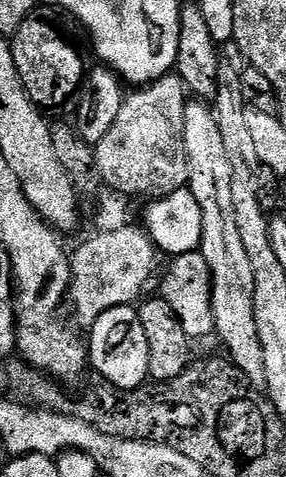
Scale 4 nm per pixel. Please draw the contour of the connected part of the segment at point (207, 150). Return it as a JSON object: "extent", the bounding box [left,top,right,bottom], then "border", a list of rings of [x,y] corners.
{"extent":[183,99,265,383],"border":[[[193,99],[186,104],[183,115],[183,143],[189,164],[187,187],[199,203],[199,211],[203,211],[200,253],[210,268],[215,337],[225,344],[226,351],[224,352],[228,360],[237,365],[239,371],[243,371],[243,375],[247,375],[250,381],[261,383],[265,380],[265,368],[263,367],[263,347],[259,343],[259,327],[255,327],[255,271],[251,271],[251,259],[247,259],[247,251],[243,248],[243,238],[239,235],[239,227],[235,227],[235,207],[231,203],[231,162],[227,159],[223,135],[219,135],[217,115],[209,105],[208,107],[205,105],[208,104],[201,99]]]}

